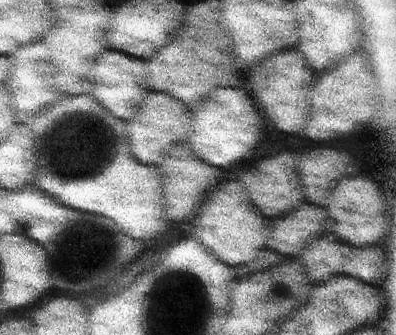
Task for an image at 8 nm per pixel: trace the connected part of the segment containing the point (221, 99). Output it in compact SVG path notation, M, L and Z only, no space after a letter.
M214 88L210 102L202 104L204 110L208 114L196 116L196 112L192 112L192 136L188 136L188 144L192 148L192 152L204 160L205 163L220 166L220 168L228 168L236 162L242 160L250 160L254 154L258 144L260 144L260 136L262 136L262 116L254 104L254 100L244 92L244 90L234 90L234 88Z

